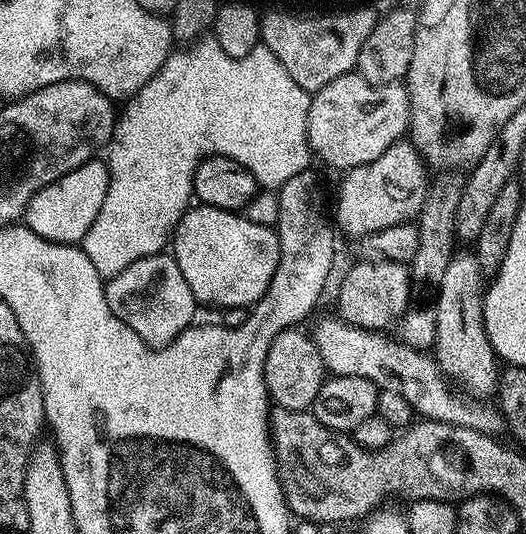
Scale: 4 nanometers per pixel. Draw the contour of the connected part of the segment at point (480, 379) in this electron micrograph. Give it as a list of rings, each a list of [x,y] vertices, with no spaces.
[[[473,252],[455,253],[448,268],[444,268],[436,283],[438,299],[432,303],[434,312],[434,344],[432,357],[451,383],[457,384],[467,395],[490,396],[500,385],[500,362],[486,335],[486,316],[484,313],[484,275]]]

